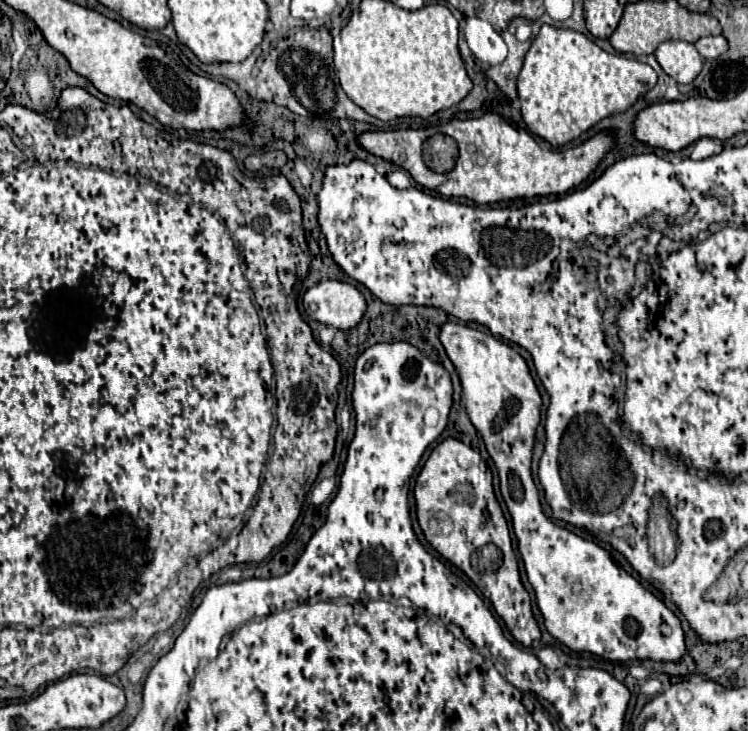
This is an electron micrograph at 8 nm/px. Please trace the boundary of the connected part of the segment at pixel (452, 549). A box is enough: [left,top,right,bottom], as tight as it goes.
[413,437,541,647]

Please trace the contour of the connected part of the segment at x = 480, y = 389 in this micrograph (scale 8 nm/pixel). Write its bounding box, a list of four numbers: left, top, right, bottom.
[439,323,685,661]

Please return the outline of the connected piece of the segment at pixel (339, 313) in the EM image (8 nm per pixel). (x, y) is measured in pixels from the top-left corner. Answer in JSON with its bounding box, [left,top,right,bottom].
[303,279,367,331]

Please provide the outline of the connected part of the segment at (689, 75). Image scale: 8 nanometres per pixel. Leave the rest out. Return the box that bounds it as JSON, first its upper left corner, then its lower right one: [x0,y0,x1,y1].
[655,41,703,83]

